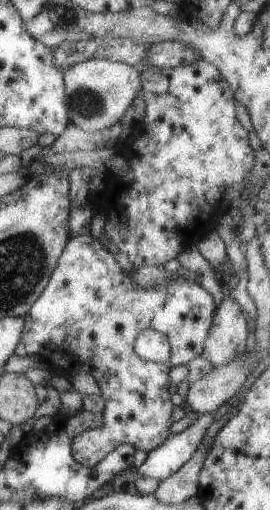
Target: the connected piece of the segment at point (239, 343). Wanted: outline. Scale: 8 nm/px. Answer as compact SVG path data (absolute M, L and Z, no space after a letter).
M232 296L223 297L215 312L203 341L201 357L211 363L212 368L227 364L245 351L248 325Z

